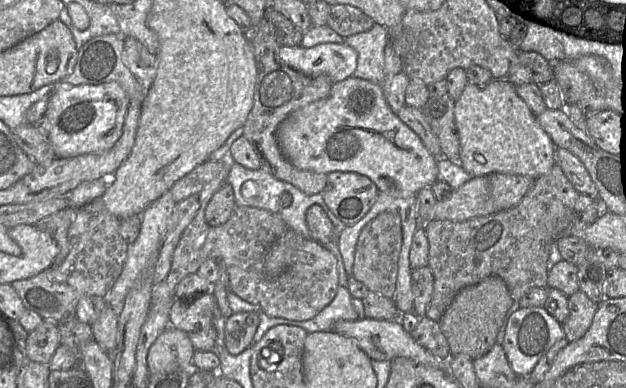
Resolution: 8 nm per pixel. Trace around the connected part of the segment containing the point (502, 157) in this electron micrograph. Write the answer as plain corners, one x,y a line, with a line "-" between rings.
492,79
485,85
469,83
454,103
455,124
460,141
460,164
472,175
495,173
524,175
534,179
556,164
556,147
528,105
508,79

